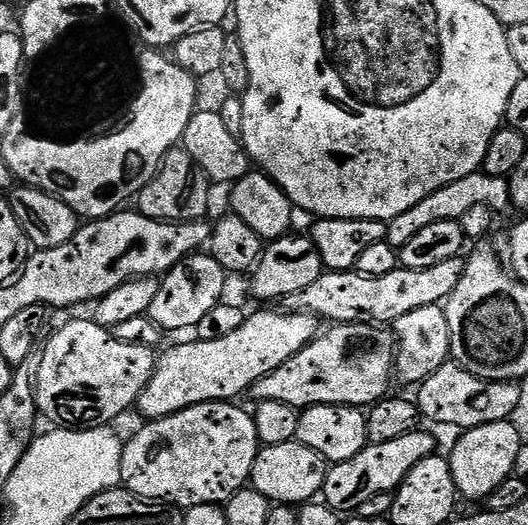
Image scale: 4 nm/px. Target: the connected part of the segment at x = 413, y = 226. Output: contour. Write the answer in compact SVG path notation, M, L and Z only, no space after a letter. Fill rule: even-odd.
M478 171L469 174L465 178L457 178L457 182L449 182L449 186L441 186L429 198L421 198L417 206L409 206L405 214L397 214L397 218L387 221L386 242L395 249L401 249L409 238L413 238L420 230L433 226L433 222L449 222L450 220L460 221L467 210L474 207L487 206L495 214L501 214L506 208L512 207L511 186L502 176L490 176L488 172Z

